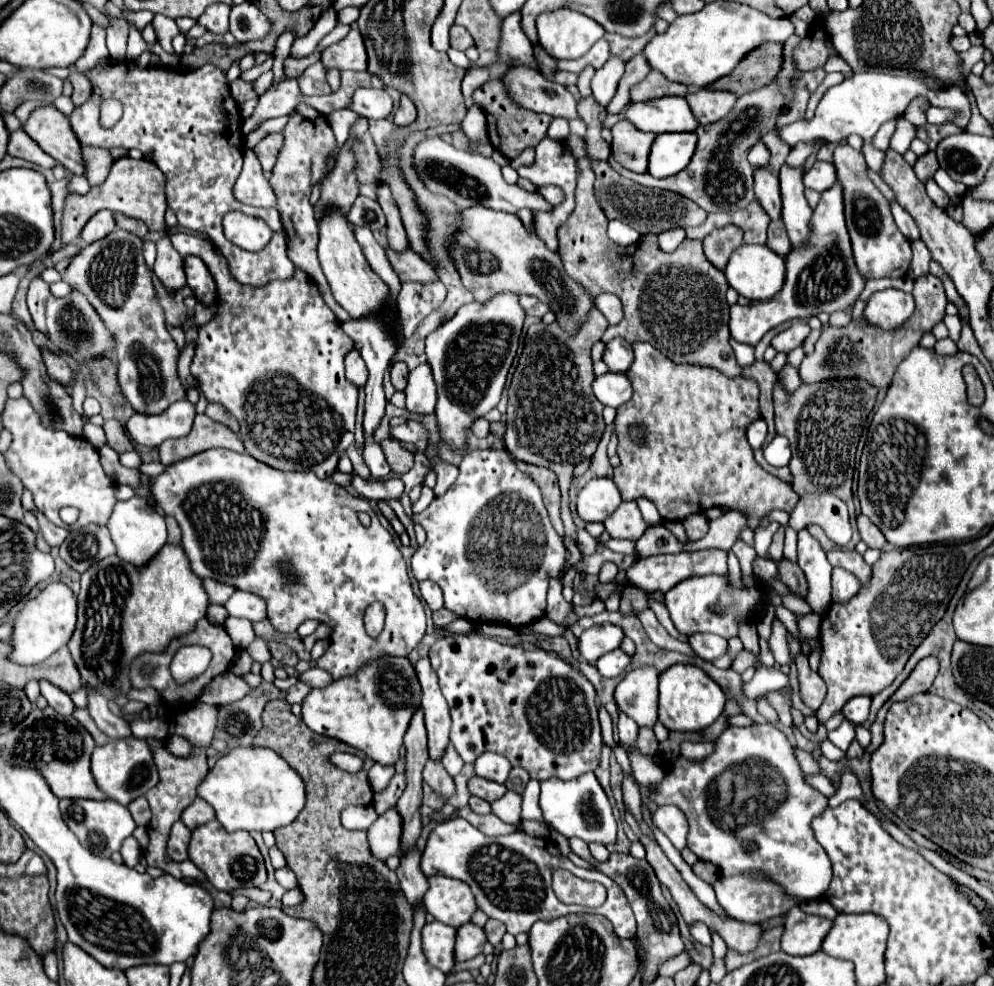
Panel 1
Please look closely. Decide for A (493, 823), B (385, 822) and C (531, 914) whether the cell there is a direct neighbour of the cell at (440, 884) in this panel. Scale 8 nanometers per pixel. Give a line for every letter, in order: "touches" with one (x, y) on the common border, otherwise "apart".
A: apart
B: apart
C: touches (463, 882)

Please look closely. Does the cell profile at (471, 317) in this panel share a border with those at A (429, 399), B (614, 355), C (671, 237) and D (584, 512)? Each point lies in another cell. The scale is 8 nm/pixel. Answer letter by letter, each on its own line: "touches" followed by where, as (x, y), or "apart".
A: touches (435, 384)
B: apart
C: apart
D: apart

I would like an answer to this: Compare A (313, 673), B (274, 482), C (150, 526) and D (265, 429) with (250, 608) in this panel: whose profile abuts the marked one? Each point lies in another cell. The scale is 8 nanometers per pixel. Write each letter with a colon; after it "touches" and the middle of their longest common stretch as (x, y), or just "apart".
A: apart
B: touches (257, 596)
C: apart
D: apart

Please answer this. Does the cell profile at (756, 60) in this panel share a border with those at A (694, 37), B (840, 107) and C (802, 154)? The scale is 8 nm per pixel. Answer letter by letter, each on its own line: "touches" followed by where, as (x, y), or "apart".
A: touches (744, 56)
B: apart
C: apart

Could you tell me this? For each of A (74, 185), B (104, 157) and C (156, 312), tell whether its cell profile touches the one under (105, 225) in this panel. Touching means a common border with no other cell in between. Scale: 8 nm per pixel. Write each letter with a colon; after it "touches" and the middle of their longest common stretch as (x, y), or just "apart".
A: apart
B: apart
C: touches (102, 238)

